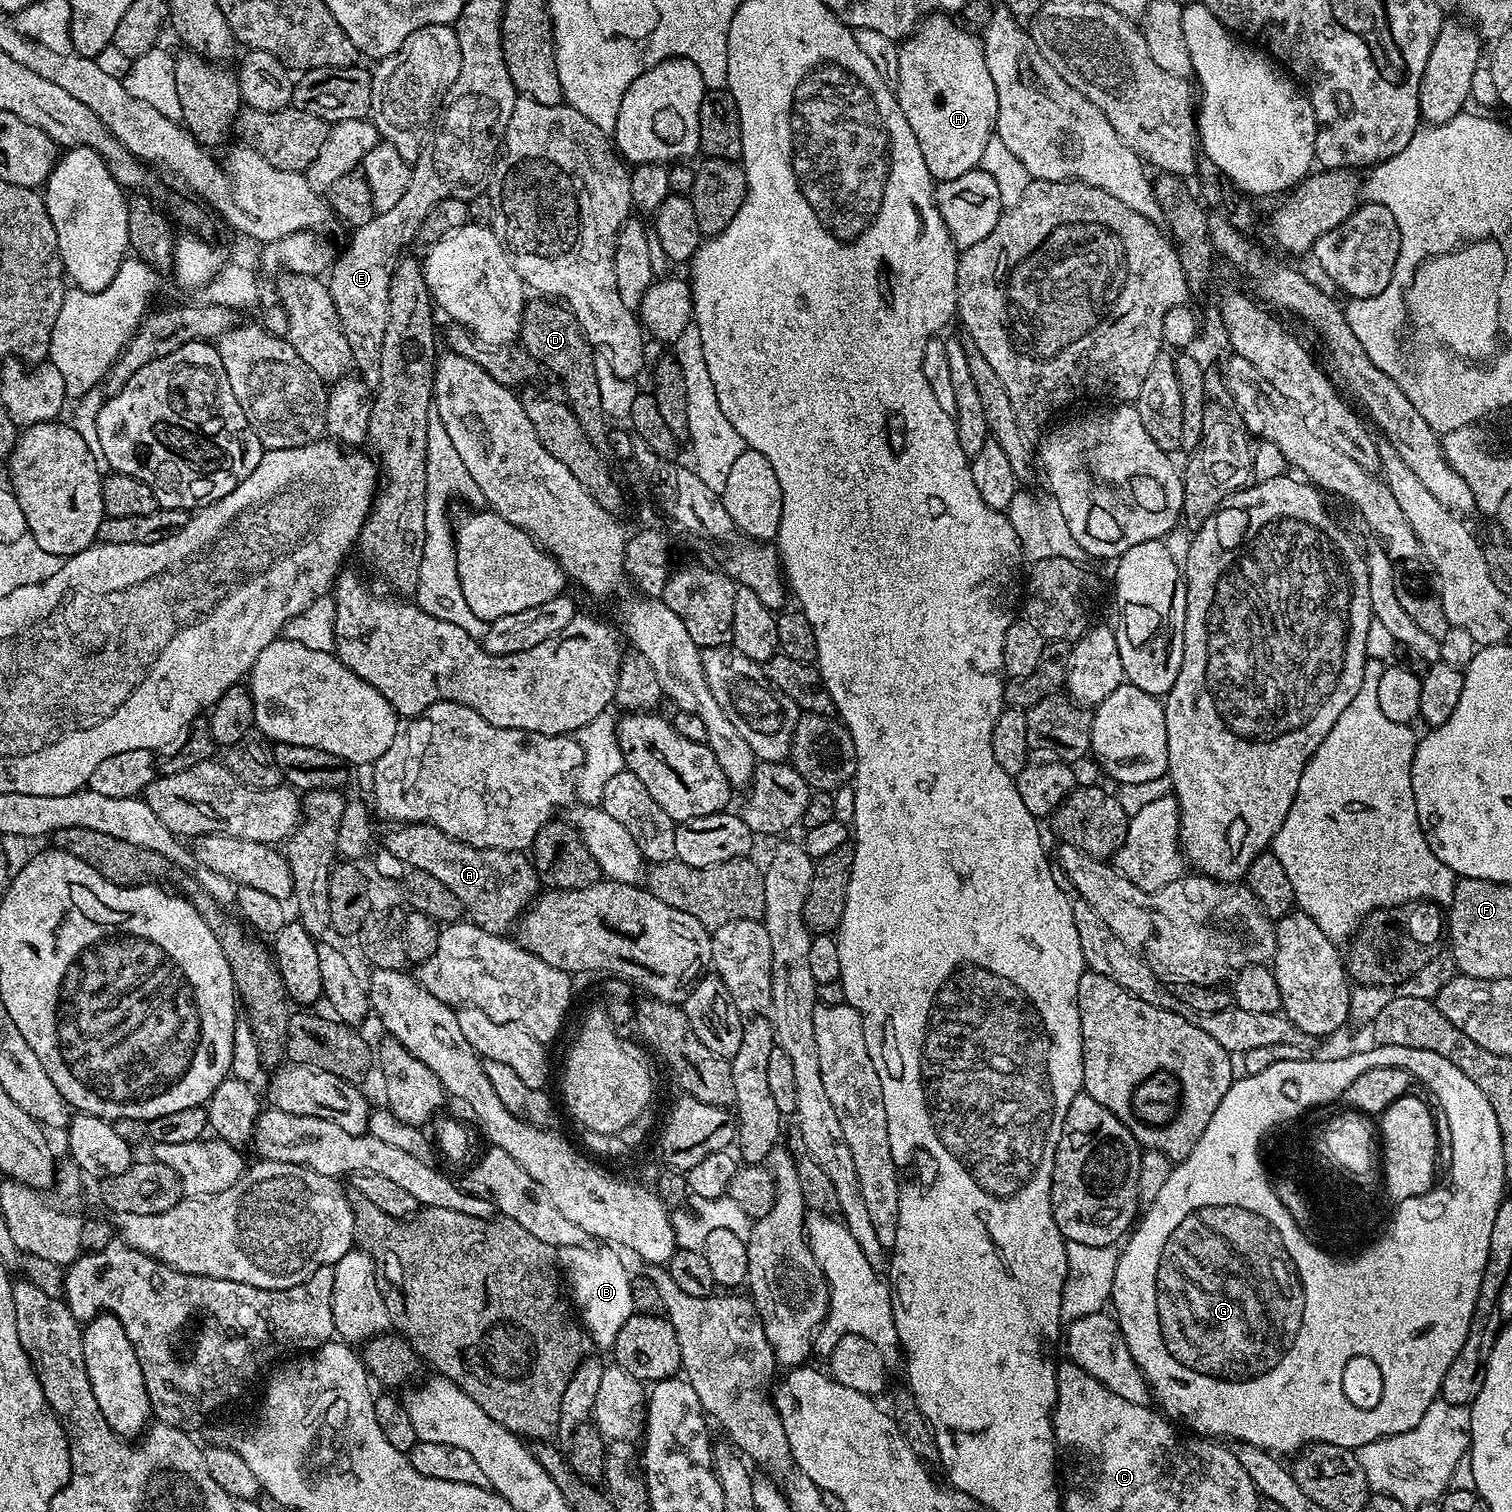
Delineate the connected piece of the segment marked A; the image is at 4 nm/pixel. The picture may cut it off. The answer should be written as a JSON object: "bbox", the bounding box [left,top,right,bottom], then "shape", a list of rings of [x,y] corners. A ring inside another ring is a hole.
{"bbox":[383,823,540,936],"shape":[[[399,823],[395,825],[384,840],[383,847],[405,867],[420,869],[424,873],[430,873],[438,879],[442,885],[449,887],[458,900],[462,902],[467,919],[476,924],[480,929],[486,930],[495,936],[507,935],[508,928],[527,911],[528,905],[539,895],[540,883],[536,868],[531,862],[531,857],[524,852],[504,851],[497,848],[474,847],[473,844],[464,843],[461,840],[448,836],[438,827],[432,824]]]}

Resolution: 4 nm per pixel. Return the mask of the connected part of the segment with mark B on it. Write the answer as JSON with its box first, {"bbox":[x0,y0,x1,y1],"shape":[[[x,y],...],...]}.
{"bbox":[558,1243,634,1350],"shape":[[[582,1243],[559,1249],[558,1263],[567,1291],[568,1288],[572,1291],[570,1300],[578,1313],[579,1323],[586,1329],[586,1336],[588,1332],[589,1338],[598,1347],[611,1350],[618,1338],[618,1330],[622,1330],[622,1326],[626,1326],[626,1318],[634,1314],[630,1298],[632,1276],[627,1266],[620,1261],[619,1251],[608,1246],[588,1247],[587,1243]]]}

